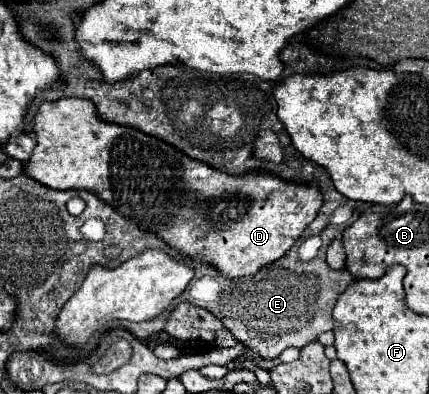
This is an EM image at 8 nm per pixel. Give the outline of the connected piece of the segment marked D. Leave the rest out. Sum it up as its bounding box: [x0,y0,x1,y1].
[24,97,324,279]

